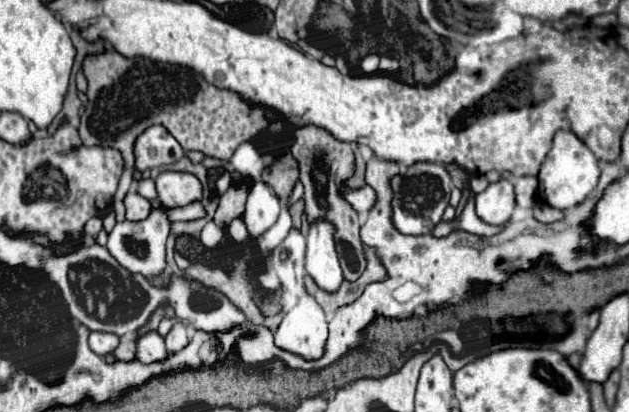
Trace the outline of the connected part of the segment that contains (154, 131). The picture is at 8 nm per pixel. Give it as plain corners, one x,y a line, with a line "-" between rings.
150,126
134,142
134,170
144,172
156,166
172,164
178,162
184,154
184,148
162,126

